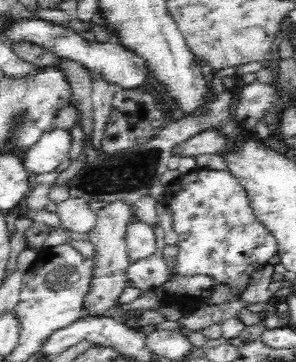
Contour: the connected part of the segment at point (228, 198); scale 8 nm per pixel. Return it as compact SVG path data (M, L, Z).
M196 168L166 186L164 203L173 212L173 229L179 235L179 253L175 262L178 275L207 274L222 284L245 289L252 275L276 256L276 240L256 218L244 187L227 170Z

